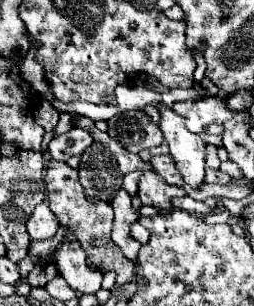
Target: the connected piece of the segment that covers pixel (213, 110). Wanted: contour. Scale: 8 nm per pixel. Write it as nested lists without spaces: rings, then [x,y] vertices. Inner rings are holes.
[[[205,97],[199,101],[177,101],[171,107],[185,119],[185,127],[191,133],[221,135],[221,125],[233,117],[233,111],[225,107],[225,97]]]

